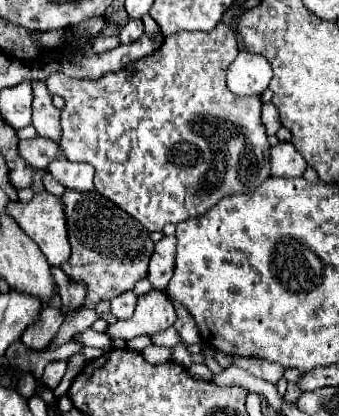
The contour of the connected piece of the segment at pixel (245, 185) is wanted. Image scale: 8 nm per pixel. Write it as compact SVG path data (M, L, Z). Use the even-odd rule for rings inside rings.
M219 22L219 26L215 26L211 32L179 32L179 34L171 34L163 40L161 48L155 50L153 54L149 54L147 58L141 58L137 62L131 62L127 68L119 70L119 72L111 72L105 74L99 80L75 80L69 78L65 74L51 74L45 82L47 90L51 94L59 94L65 100L65 108L61 110L61 140L59 146L65 154L67 160L73 162L87 162L95 168L95 188L99 194L103 194L105 198L109 198L113 204L117 204L121 210L125 210L127 214L131 214L135 220L139 220L149 232L155 230L163 230L165 224L177 224L185 218L195 218L205 214L207 210L211 210L213 206L217 206L217 202L229 194L241 194L241 192L255 192L259 188L261 182L265 182L271 172L269 172L269 142L267 142L267 134L265 134L265 126L261 124L261 98L239 98L235 94L231 94L227 90L227 82L225 82L225 70L229 68L229 64L235 60L239 52L239 44L237 44L237 36L235 30L231 28L231 24Z

